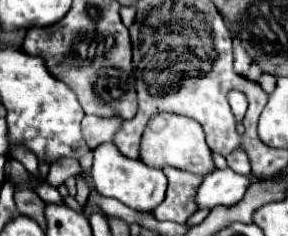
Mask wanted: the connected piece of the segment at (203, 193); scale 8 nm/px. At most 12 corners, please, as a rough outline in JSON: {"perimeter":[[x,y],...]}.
{"perimeter":[[215,170],[197,188],[195,204],[211,210],[243,198],[249,176]]}

